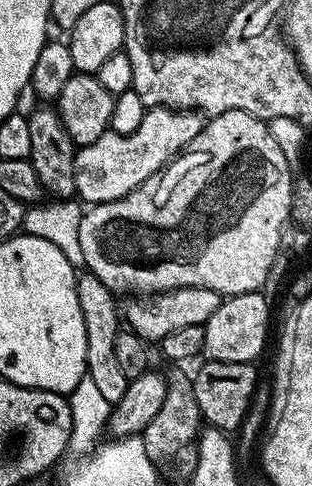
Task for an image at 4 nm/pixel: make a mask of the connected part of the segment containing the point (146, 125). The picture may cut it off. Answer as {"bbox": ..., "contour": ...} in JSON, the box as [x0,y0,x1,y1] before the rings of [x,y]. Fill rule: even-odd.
{"bbox":[75,106,205,204],"contour":[[[152,106],[147,115],[137,124],[137,132],[132,134],[112,134],[106,132],[88,146],[80,146],[75,152],[75,193],[87,204],[121,200],[129,192],[133,192],[149,176],[158,174],[172,158],[183,153],[191,145],[191,141],[203,131],[205,118],[194,110],[171,110],[167,106]]]}

